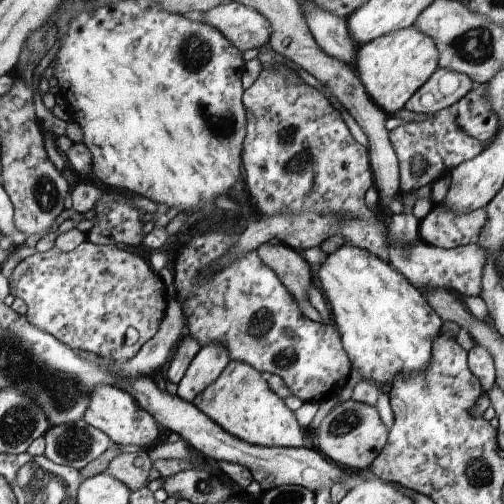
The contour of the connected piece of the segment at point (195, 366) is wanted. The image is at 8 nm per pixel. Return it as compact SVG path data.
M220 343L201 347L186 369L184 378L177 384L176 394L192 403L194 397L216 380L230 361L228 349Z

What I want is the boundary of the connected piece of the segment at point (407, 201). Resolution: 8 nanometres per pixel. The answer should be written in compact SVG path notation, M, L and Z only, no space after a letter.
M414 192L404 194L403 211L392 216L390 225L390 241L395 245L407 245L420 238L419 224L421 221L412 215L412 207L415 202Z

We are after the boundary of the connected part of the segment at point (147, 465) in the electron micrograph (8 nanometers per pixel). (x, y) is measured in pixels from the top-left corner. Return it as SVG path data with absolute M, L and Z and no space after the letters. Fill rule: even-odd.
M143 448L135 453L120 453L112 459L105 472L125 483L134 492L148 485L148 473L152 467L148 450Z

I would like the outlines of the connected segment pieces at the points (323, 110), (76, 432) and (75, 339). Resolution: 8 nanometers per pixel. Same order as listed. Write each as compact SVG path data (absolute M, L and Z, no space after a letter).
M286 65L263 68L252 86L246 89L244 99L248 114L248 136L244 140L242 153L242 166L245 166L246 175L244 186L246 192L255 199L256 208L262 212L262 216L306 211L338 213L341 226L335 234L344 235L344 244L366 246L367 251L388 261L389 252L382 248L382 234L372 234L376 220L365 201L368 190L375 183L368 150L352 138L340 112L332 108L332 104L320 91L305 83L296 71Z
M83 418L76 422L52 425L44 434L46 460L79 471L110 446L109 435L90 426Z
M86 241L68 252L58 247L36 252L21 260L8 280L14 296L22 298L27 304L26 318L35 327L54 335L66 346L110 362L136 357L145 342L157 334L156 330L164 320L166 294L162 280L152 272L148 262L116 245L97 245Z

